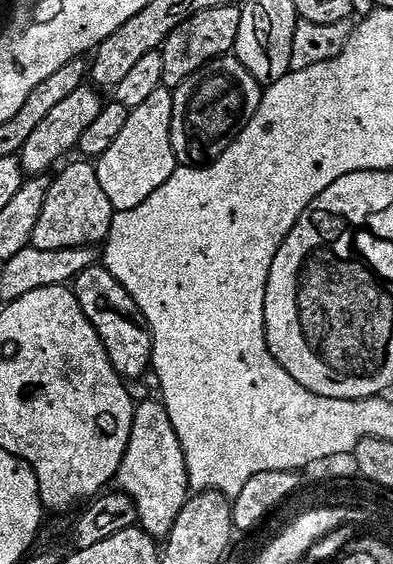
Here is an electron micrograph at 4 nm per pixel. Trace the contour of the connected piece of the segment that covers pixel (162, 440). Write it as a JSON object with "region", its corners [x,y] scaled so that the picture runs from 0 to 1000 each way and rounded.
{"region":[[[387,706],[344,715],[321,801],[300,823],[290,855],[338,888],[356,938],[384,954],[415,957],[425,954],[453,908],[463,908],[483,863],[463,787],[433,752],[415,713]]]}

